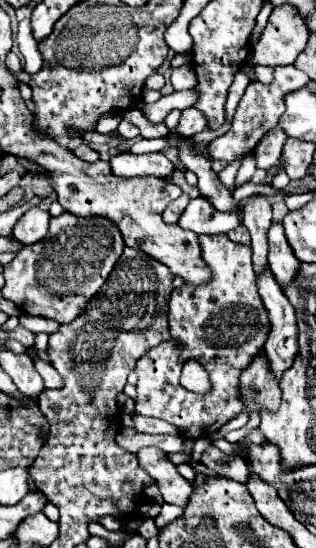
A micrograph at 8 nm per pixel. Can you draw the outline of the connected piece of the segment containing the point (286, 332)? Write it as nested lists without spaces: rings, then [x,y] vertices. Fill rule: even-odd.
[[[265,267],[259,275],[257,275],[257,287],[259,287],[259,295],[263,299],[263,305],[271,317],[271,337],[267,339],[265,345],[265,357],[267,357],[267,367],[269,373],[273,375],[275,381],[281,379],[281,375],[293,365],[295,355],[299,353],[299,345],[297,345],[297,325],[295,325],[295,309],[293,305],[287,301],[287,297],[283,297],[283,291],[279,287],[279,283],[275,281],[275,275],[271,273],[269,267]]]

